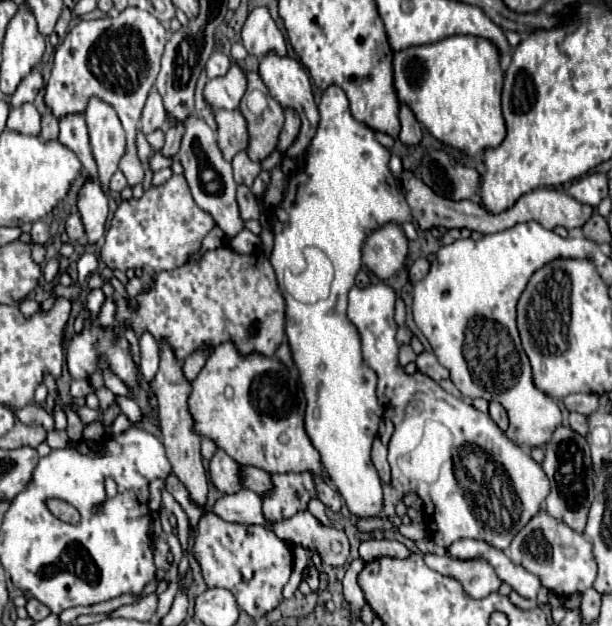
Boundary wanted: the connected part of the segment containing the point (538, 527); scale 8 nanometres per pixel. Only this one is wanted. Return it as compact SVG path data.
M544 507L512 539L508 555L514 563L524 565L530 573L538 575L542 585L560 597L566 597L576 591L584 593L588 587L594 585L596 579L596 559L590 547L590 539L586 539L584 533L566 527L566 523L546 515Z

